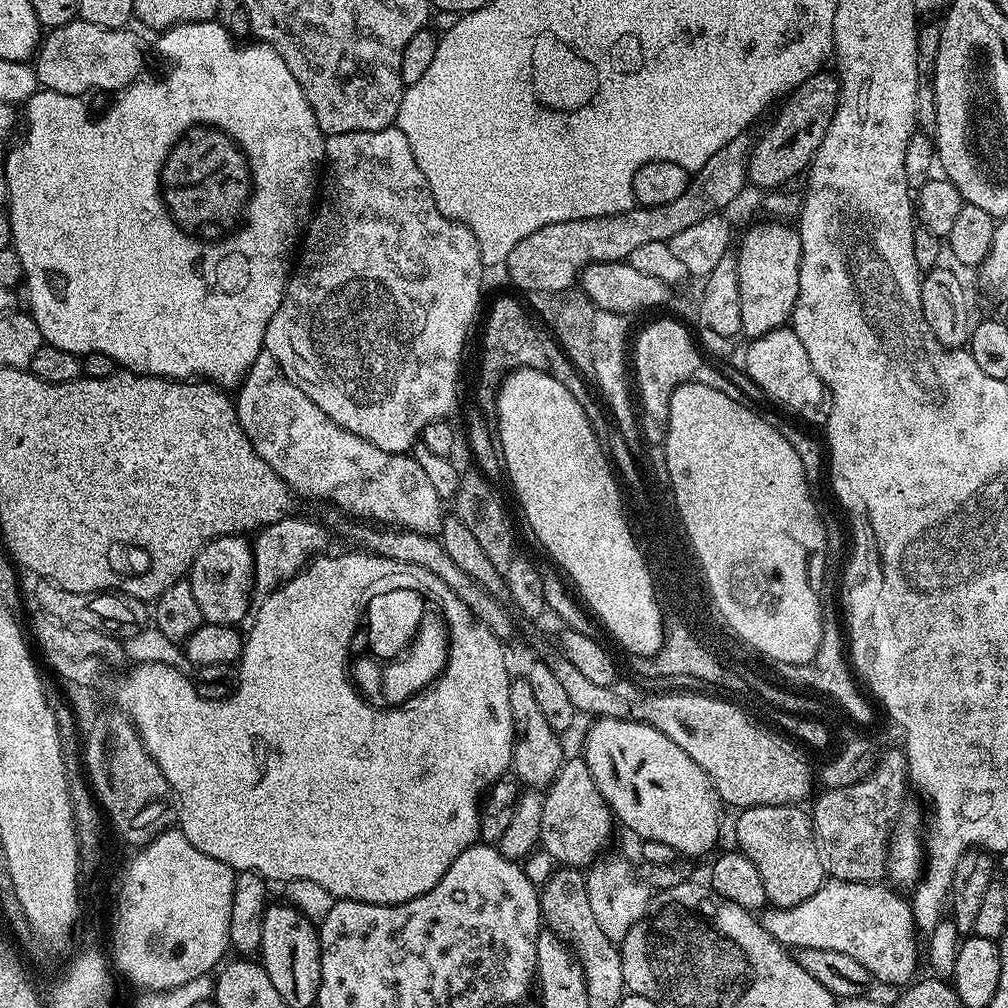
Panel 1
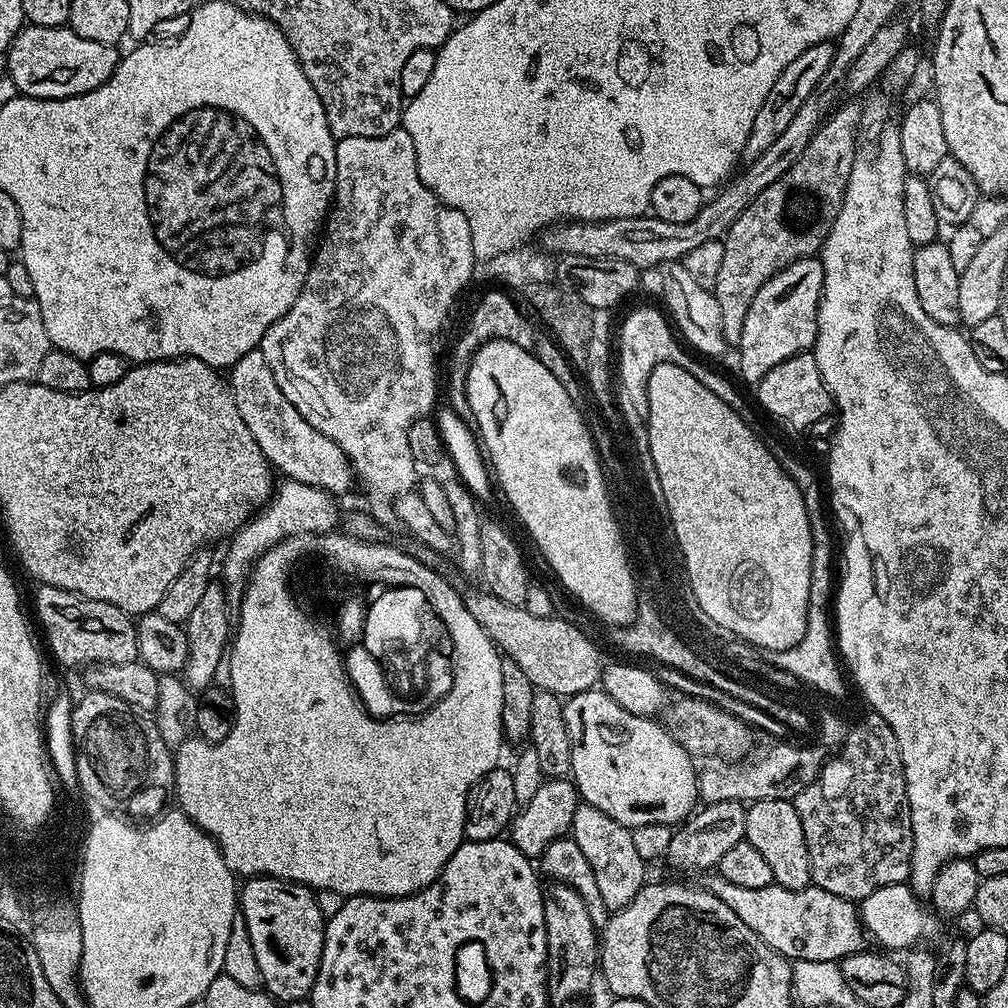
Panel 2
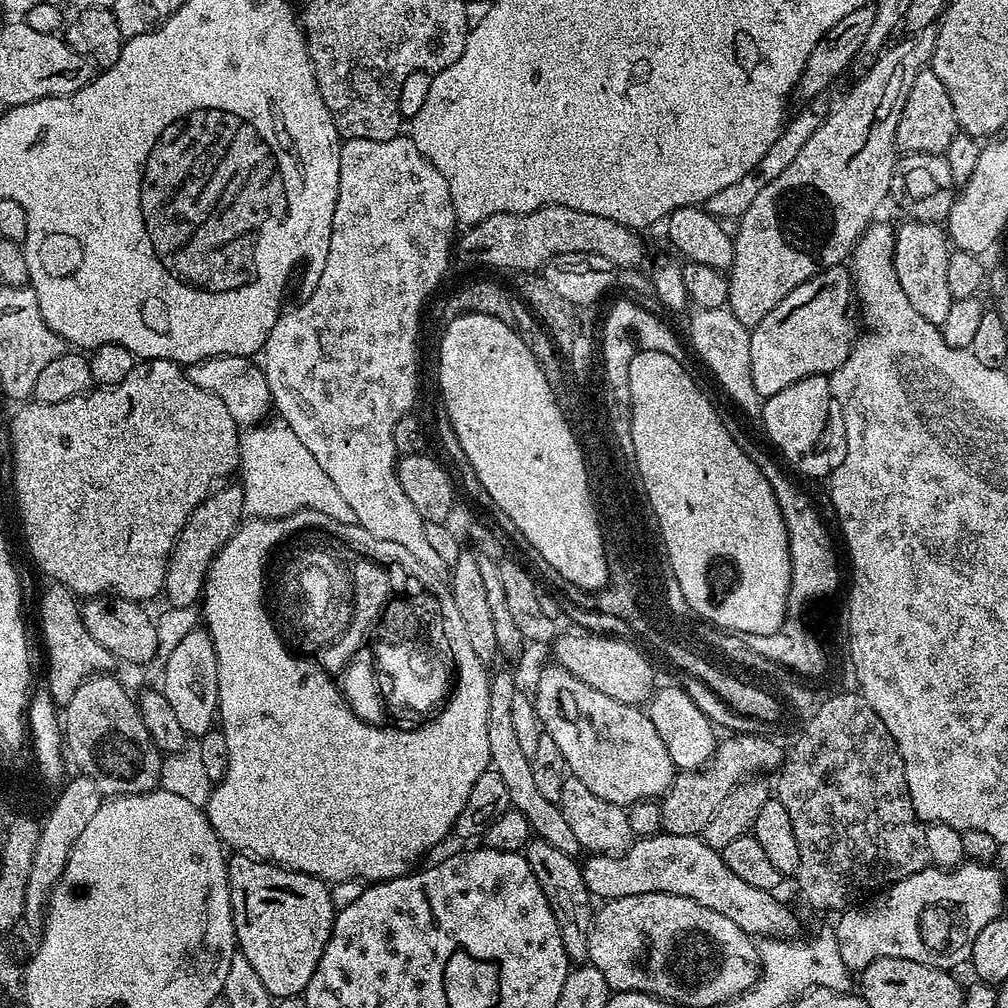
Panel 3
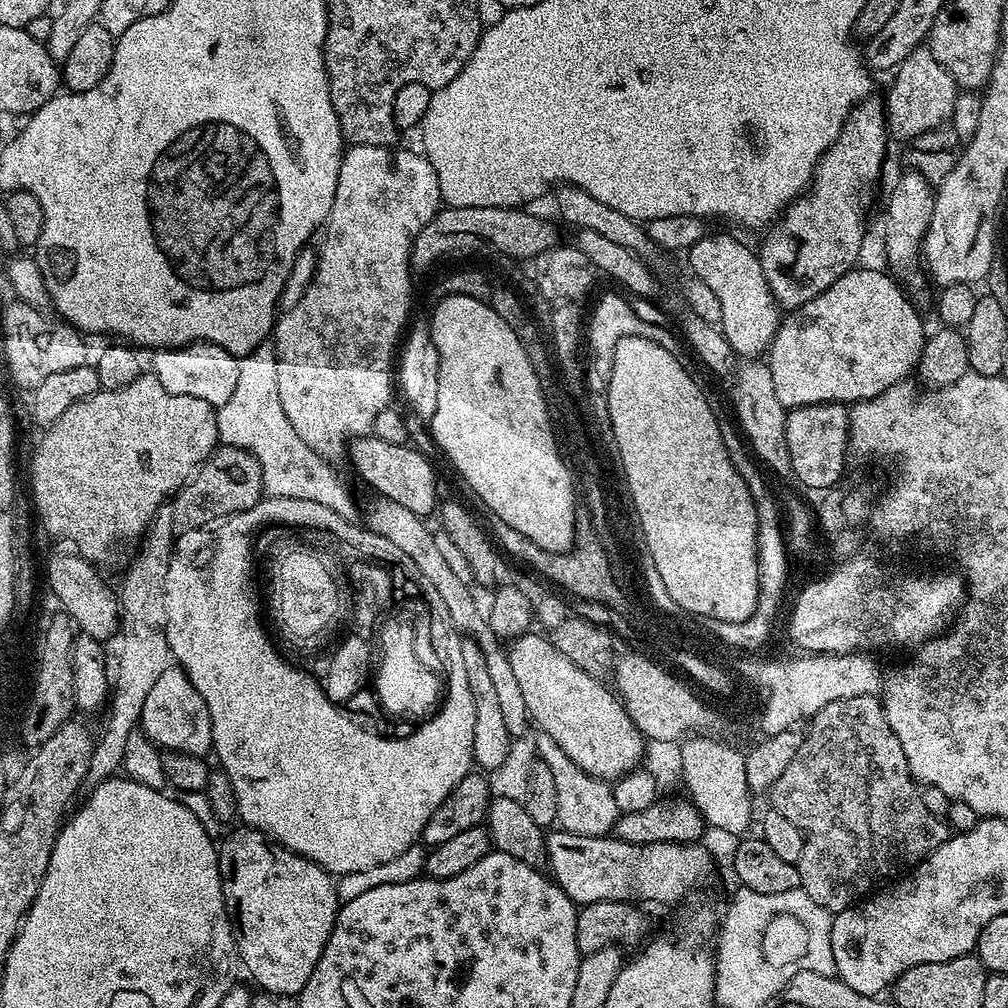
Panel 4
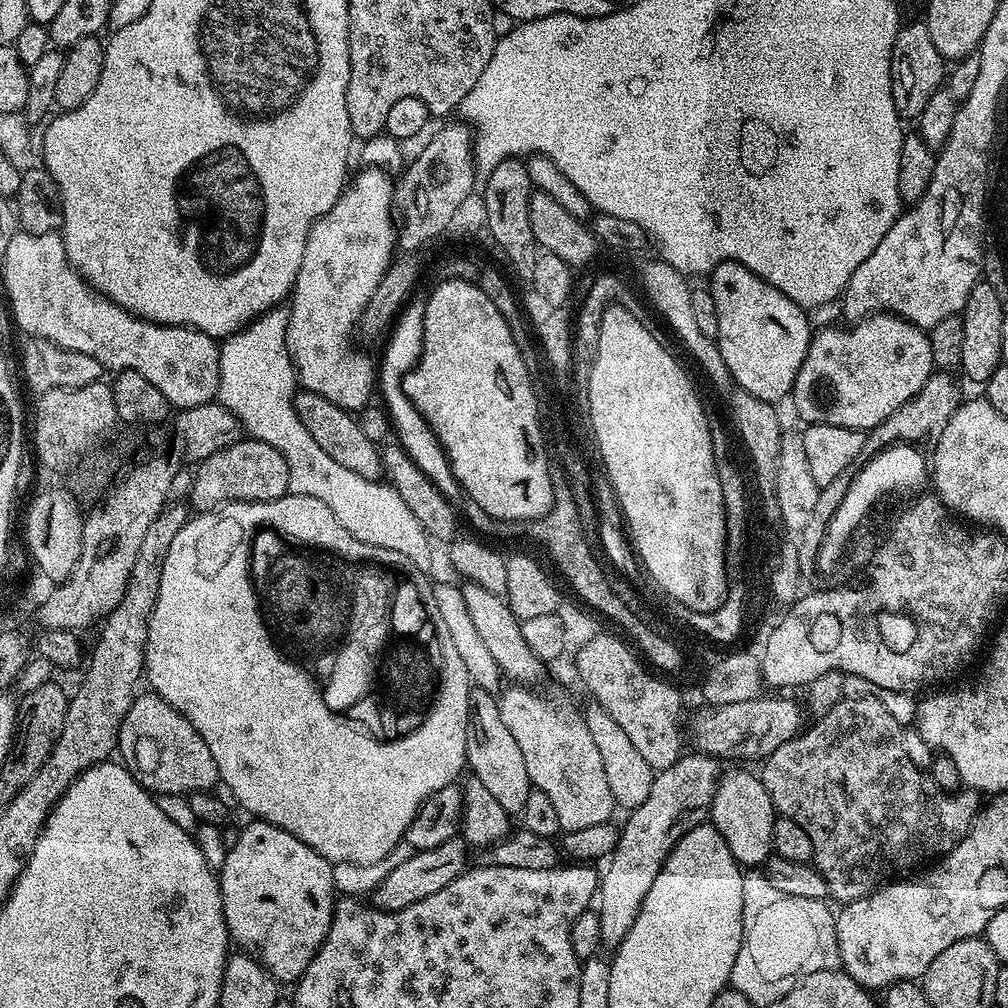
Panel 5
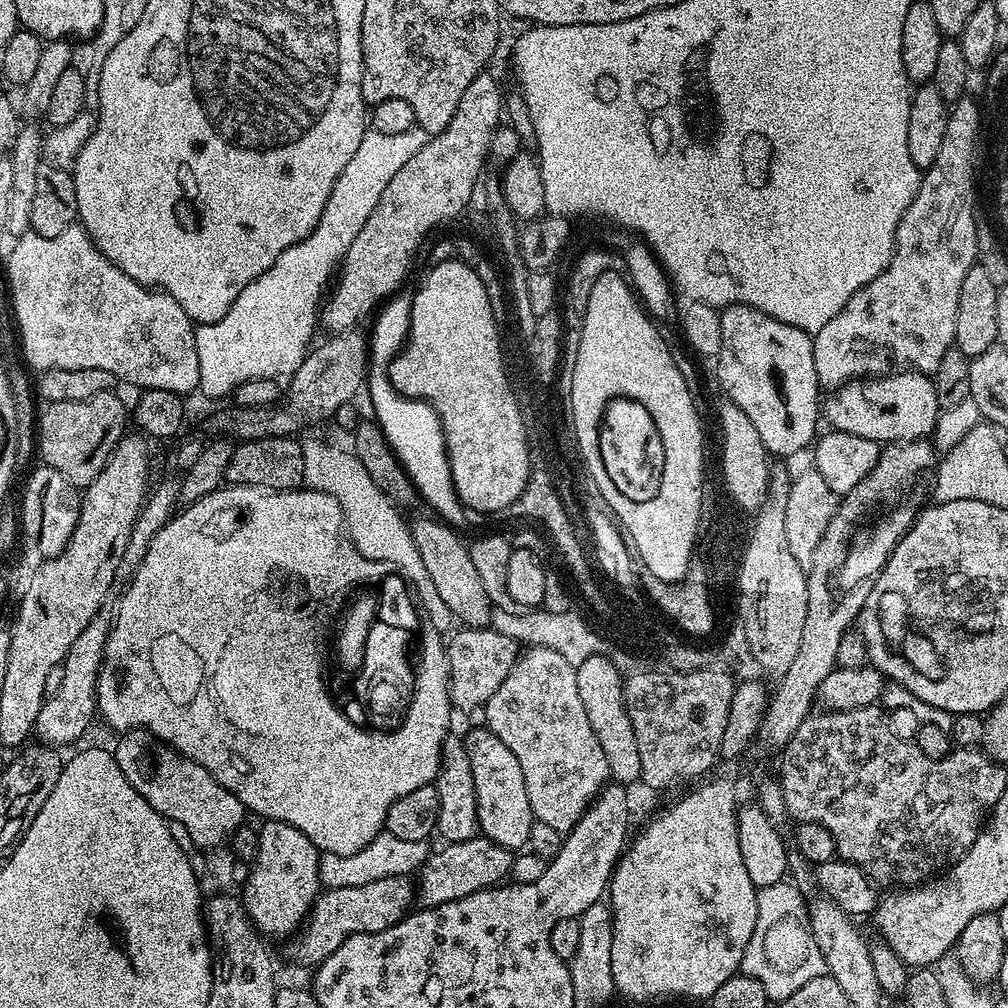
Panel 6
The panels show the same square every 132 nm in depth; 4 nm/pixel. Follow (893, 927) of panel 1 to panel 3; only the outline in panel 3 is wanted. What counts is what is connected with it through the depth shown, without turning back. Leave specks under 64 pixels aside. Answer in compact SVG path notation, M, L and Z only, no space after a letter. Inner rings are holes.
M661 831L654 836L633 839L628 849L618 856L592 854L587 859L582 864L584 881L593 897L601 901L655 892L678 894L730 918L730 922L742 926L742 930L749 934L782 938L797 933L794 932L798 928L797 918L776 894L758 890L758 886L750 886L750 882L738 878L738 874L726 866L723 855L700 836L679 836Z

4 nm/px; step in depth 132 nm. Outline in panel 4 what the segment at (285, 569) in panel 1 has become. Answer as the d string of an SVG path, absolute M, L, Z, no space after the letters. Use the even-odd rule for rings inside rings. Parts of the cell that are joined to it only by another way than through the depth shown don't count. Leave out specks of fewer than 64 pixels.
M271 343L259 344L250 354L239 357L238 386L234 386L234 394L230 394L230 402L226 402L216 409L216 421L218 422L219 443L230 448L241 448L254 458L262 466L262 482L264 491L270 496L282 498L307 498L310 502L318 502L326 506L342 518L355 521L356 504L352 501L352 492L340 481L340 476L335 472L333 465L324 457L318 455L302 438L298 438L294 426L290 426L290 418L286 418L286 410L282 410L282 401L278 399L278 362L276 350Z

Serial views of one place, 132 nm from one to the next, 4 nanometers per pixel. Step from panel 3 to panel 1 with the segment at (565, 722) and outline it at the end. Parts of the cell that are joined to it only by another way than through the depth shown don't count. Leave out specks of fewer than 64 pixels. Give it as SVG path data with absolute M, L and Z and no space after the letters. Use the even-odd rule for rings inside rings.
M609 716L589 724L582 758L613 817L641 841L666 842L681 857L706 855L720 836L722 804L702 766L649 724Z

